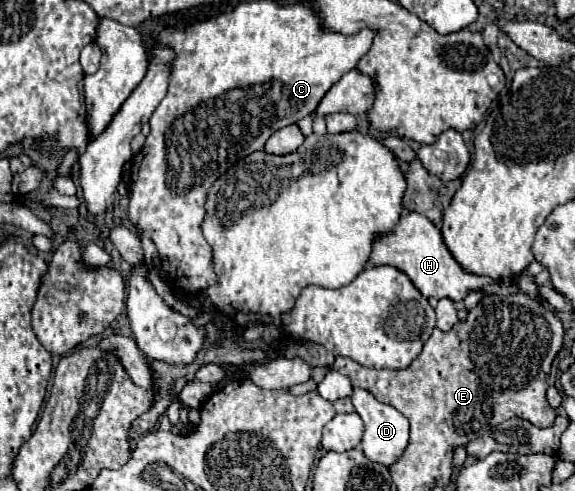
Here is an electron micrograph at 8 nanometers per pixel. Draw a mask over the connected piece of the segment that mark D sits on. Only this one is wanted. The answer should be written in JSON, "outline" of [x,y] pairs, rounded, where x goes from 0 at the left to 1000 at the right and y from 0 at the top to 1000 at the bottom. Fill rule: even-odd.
{"outline":[[[616,792],[609,813],[619,829],[619,841],[630,849],[630,857],[637,866],[637,878],[633,878],[633,890],[630,890],[630,902],[626,902],[633,927],[650,943],[678,951],[682,943],[689,943],[696,935],[696,927],[703,923],[703,914],[710,906],[710,853],[692,833],[685,833],[682,825],[661,821],[637,792]]]}

